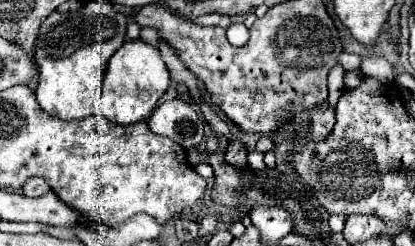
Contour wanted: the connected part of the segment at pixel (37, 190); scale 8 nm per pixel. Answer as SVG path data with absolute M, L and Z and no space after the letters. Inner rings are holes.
M30 179L24 189L22 189L22 195L26 197L42 197L44 193L50 191L50 185L44 181L44 179Z

